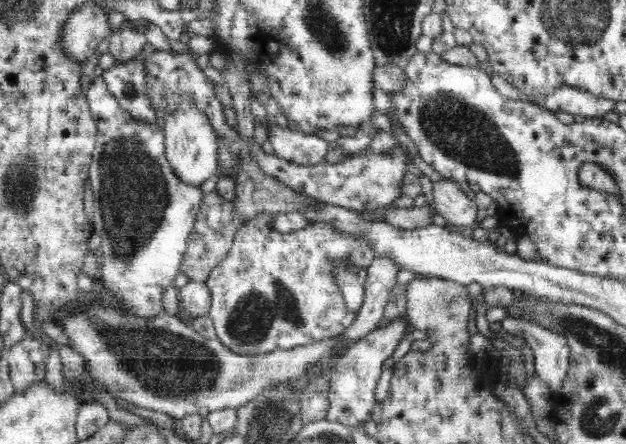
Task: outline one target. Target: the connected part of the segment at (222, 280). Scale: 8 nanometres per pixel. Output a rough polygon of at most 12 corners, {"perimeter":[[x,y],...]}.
{"perimeter":[[258,214],[205,282],[242,355],[341,335],[333,277],[369,242]]}

